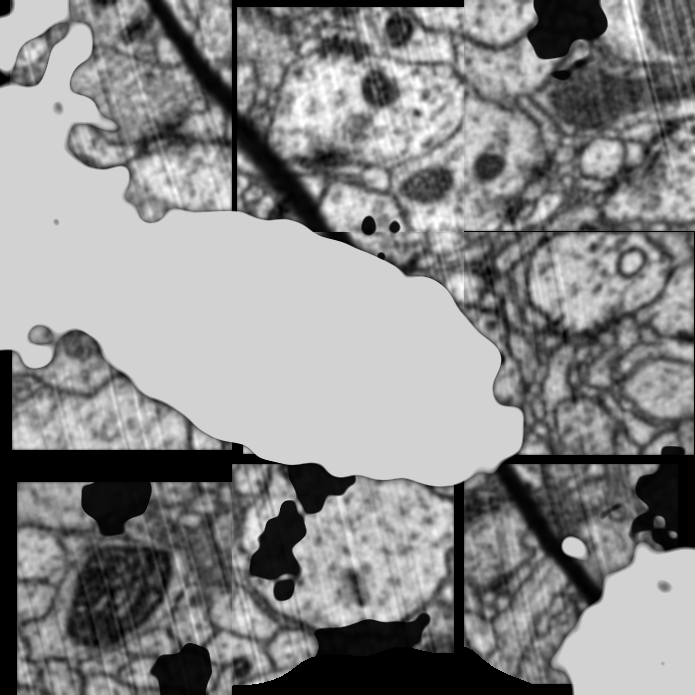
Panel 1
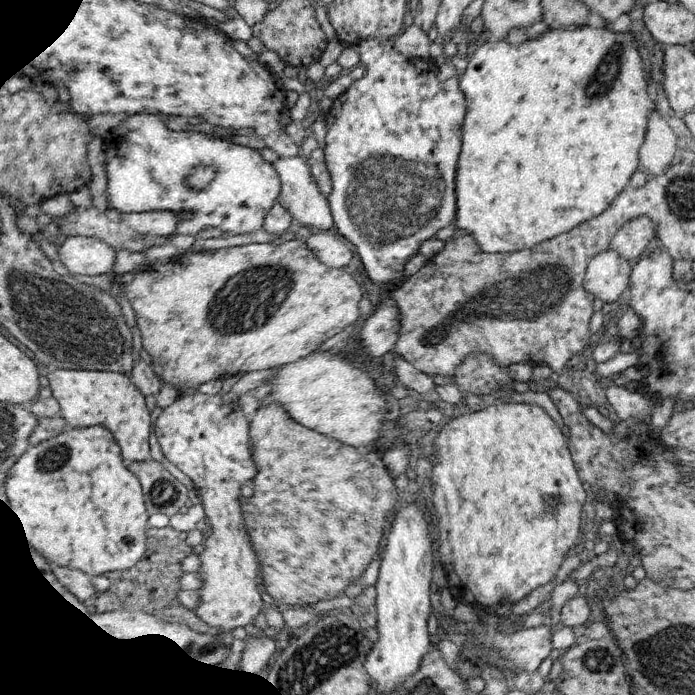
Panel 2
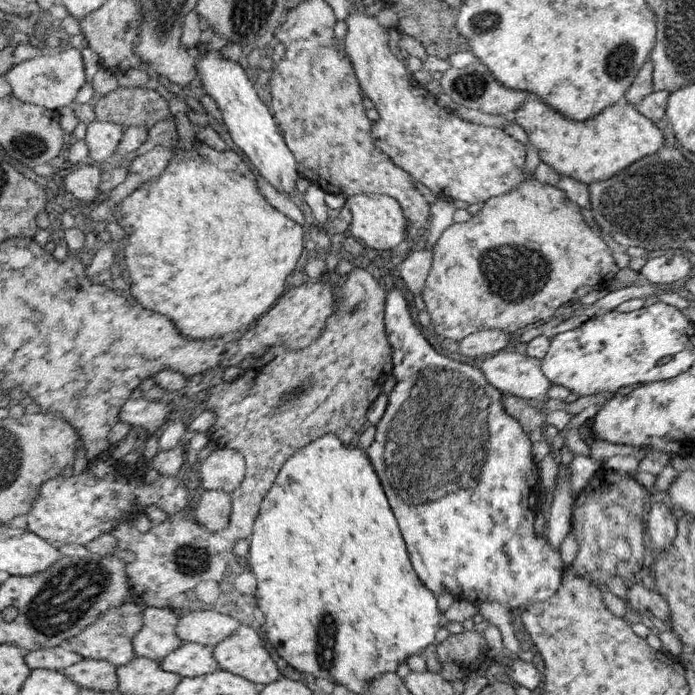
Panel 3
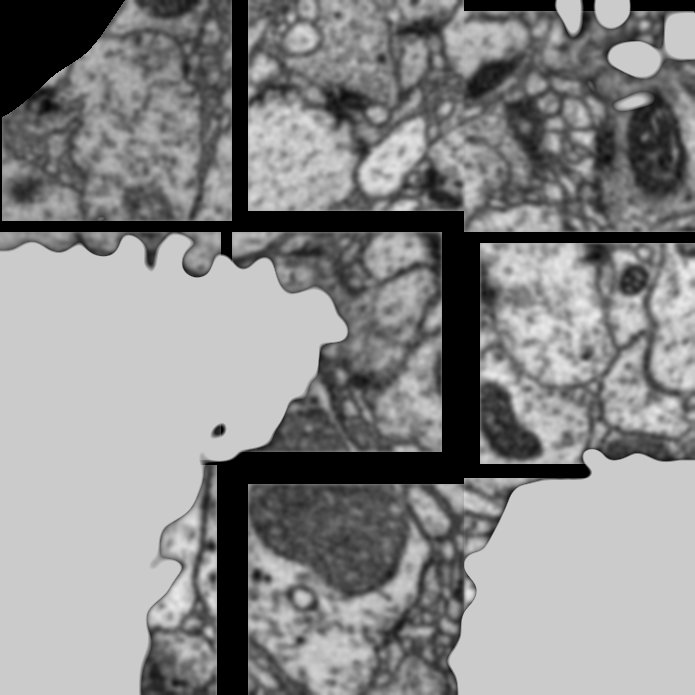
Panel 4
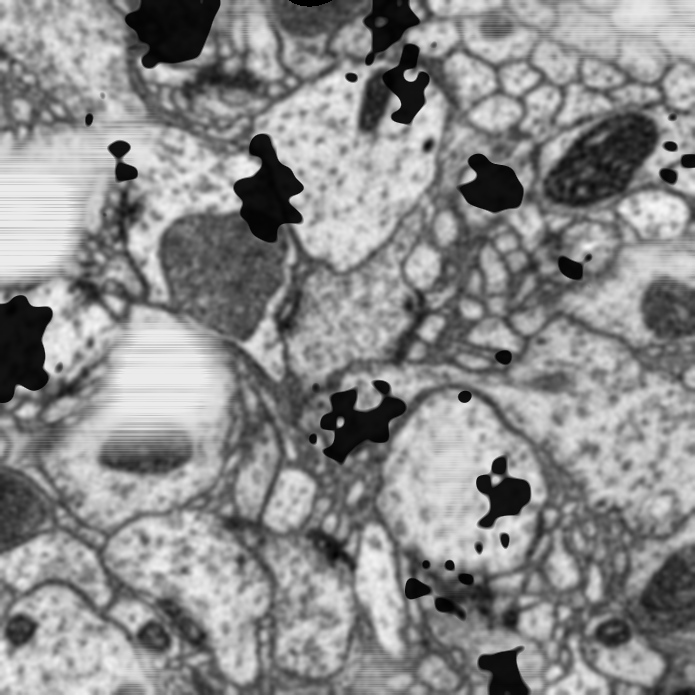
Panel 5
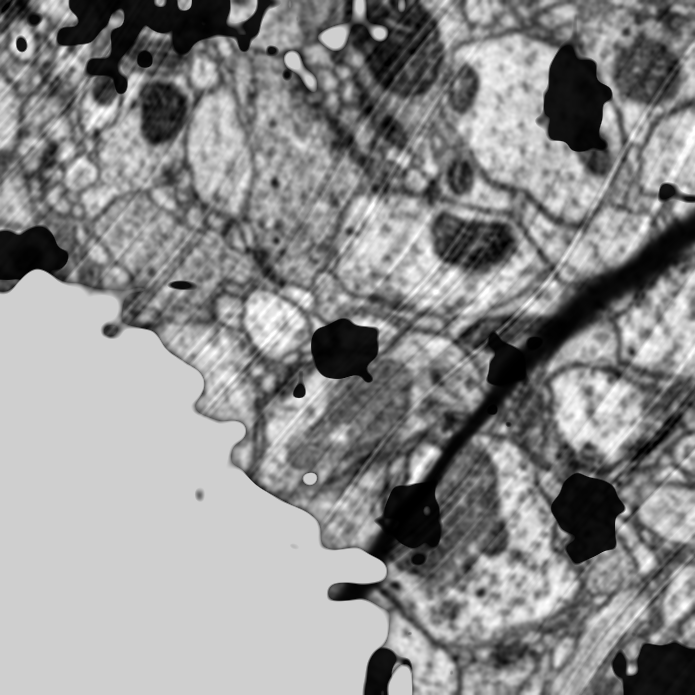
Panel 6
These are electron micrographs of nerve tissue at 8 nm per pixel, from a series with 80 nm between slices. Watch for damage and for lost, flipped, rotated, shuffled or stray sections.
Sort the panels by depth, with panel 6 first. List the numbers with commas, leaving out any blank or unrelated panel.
6, 1, 4, 5, 3, 2

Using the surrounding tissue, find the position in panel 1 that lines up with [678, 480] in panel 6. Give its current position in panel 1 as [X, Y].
[658, 342]

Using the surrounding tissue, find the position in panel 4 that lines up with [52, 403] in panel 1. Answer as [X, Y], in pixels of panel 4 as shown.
[72, 209]

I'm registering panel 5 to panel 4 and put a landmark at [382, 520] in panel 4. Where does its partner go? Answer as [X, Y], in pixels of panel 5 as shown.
[198, 289]

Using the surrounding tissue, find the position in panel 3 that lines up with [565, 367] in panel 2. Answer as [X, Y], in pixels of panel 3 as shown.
[212, 380]

